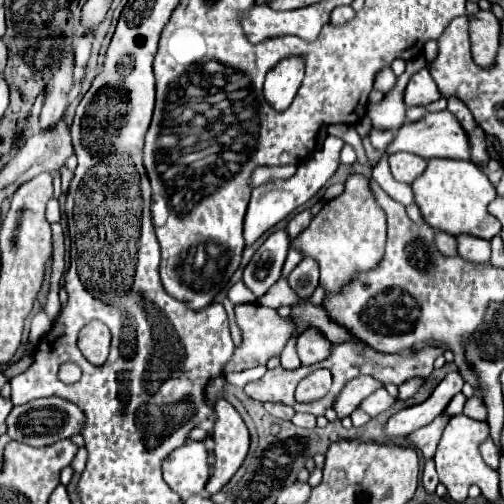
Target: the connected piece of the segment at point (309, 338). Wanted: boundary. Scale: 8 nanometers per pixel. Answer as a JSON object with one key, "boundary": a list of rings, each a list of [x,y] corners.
{"boundary":[[[307,330],[297,340],[297,352],[301,358],[301,364],[315,364],[321,362],[331,352],[331,342],[325,338],[321,330]]]}

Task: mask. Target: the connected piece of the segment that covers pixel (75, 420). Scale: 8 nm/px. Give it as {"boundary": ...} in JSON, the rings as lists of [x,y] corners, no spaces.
{"boundary":[[[31,400],[25,406],[15,406],[7,416],[7,434],[11,440],[29,444],[29,446],[49,446],[59,440],[81,434],[85,428],[83,410],[79,406],[45,406],[45,400]]]}

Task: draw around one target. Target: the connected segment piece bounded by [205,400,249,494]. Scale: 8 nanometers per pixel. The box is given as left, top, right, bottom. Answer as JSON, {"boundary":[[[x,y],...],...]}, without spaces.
{"boundary":[[[217,400],[215,414],[217,420],[211,434],[215,440],[215,464],[205,486],[209,494],[219,492],[231,480],[249,450],[249,430],[237,410],[227,400]]]}

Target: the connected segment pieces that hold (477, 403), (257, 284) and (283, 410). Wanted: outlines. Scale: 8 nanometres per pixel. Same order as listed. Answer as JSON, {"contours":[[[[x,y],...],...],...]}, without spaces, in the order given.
{"contours":[[[[471,396],[467,400],[467,404],[465,404],[463,414],[471,416],[473,420],[485,420],[487,418],[487,408],[485,408],[485,404],[483,404],[483,400],[479,396]]],[[[279,230],[273,232],[253,254],[251,262],[243,270],[243,282],[255,294],[255,298],[265,296],[267,290],[279,280],[283,262],[287,258],[287,250],[289,250],[287,232]]],[[[267,402],[267,404],[265,404],[265,410],[267,410],[271,416],[279,418],[279,420],[291,420],[293,414],[295,414],[293,408],[289,408],[289,406],[285,406],[285,404],[275,404],[275,402]]]]}

